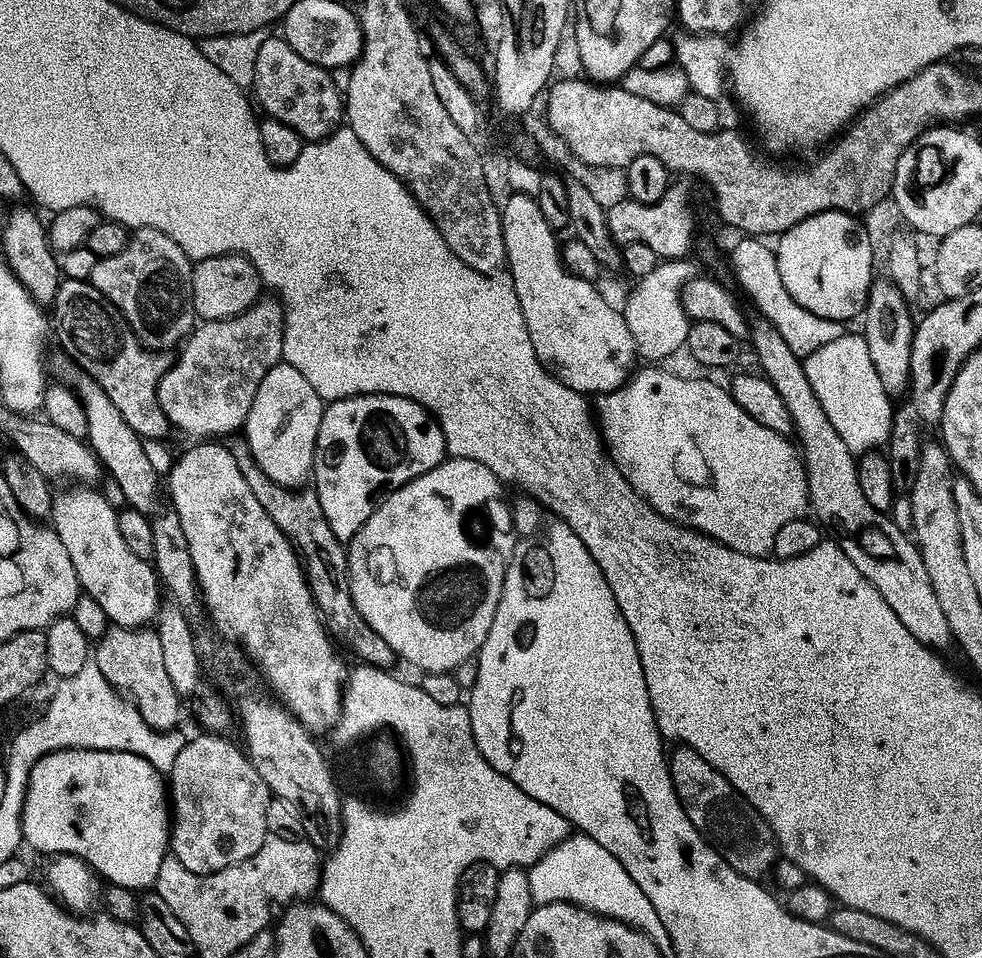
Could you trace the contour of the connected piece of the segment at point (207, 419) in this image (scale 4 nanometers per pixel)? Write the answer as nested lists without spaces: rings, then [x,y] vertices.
[[[261,298],[252,305],[251,308],[247,308],[242,314],[238,314],[234,318],[229,320],[205,320],[197,323],[192,332],[183,341],[182,347],[179,349],[180,357],[174,360],[174,363],[165,372],[162,379],[160,379],[160,385],[156,391],[156,397],[160,403],[160,408],[166,414],[169,425],[173,429],[176,428],[180,432],[185,432],[188,436],[196,436],[192,438],[224,438],[227,432],[243,429],[244,424],[248,421],[248,415],[250,414],[250,406],[254,402],[254,394],[258,390],[258,386],[262,382],[262,378],[269,372],[269,370],[276,364],[281,363],[284,354],[284,309],[281,301],[276,298]]]

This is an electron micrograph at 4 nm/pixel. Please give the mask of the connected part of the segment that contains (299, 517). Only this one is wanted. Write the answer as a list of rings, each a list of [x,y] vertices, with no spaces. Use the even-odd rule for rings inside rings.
[[[239,443],[231,445],[238,470],[242,470],[242,478],[246,478],[250,490],[254,490],[254,498],[262,502],[262,510],[266,510],[266,514],[274,518],[276,525],[295,544],[304,565],[304,575],[308,578],[308,585],[329,636],[337,645],[345,644],[357,656],[360,664],[385,670],[395,669],[395,664],[398,664],[396,652],[390,650],[390,645],[372,629],[366,618],[362,618],[362,614],[358,614],[358,606],[354,606],[348,581],[348,553],[334,530],[330,530],[330,522],[326,522],[326,514],[322,514],[322,502],[318,502],[315,491],[300,492],[304,490],[283,488],[257,466],[247,443]]]

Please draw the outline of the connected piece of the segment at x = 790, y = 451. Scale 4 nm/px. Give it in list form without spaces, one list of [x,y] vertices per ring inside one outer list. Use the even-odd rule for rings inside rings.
[[[658,368],[641,370],[639,369],[622,387],[616,388],[612,392],[599,393],[595,397],[596,404],[594,400],[594,416],[598,421],[598,431],[606,445],[606,451],[612,463],[616,465],[616,469],[628,479],[633,490],[643,500],[647,500],[654,511],[662,514],[668,520],[682,524],[685,528],[692,528],[695,532],[705,532],[710,538],[730,546],[730,550],[738,550],[747,556],[767,557],[772,551],[778,530],[782,530],[782,526],[786,526],[786,522],[801,519],[810,508],[808,476],[804,473],[804,462],[797,445],[787,435],[754,422],[754,418],[750,418],[750,414],[746,414],[746,410],[742,410],[734,402],[731,393],[725,387],[723,389],[714,382],[700,378],[676,376]]]

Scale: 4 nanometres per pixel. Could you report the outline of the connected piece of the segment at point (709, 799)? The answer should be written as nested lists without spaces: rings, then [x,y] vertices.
[[[683,746],[673,748],[676,749],[673,752],[671,749],[668,756],[668,773],[674,790],[678,794],[678,802],[682,806],[682,810],[686,810],[686,818],[690,818],[690,822],[694,822],[701,838],[712,845],[716,853],[727,864],[734,866],[734,870],[738,870],[738,874],[753,878],[764,878],[760,877],[764,875],[767,877],[778,861],[778,845],[776,835],[772,833],[772,827],[764,821],[758,809],[753,808],[749,800],[725,776],[714,766],[710,766],[710,762],[706,762],[706,758],[702,758],[702,754],[698,754],[698,750]]]

